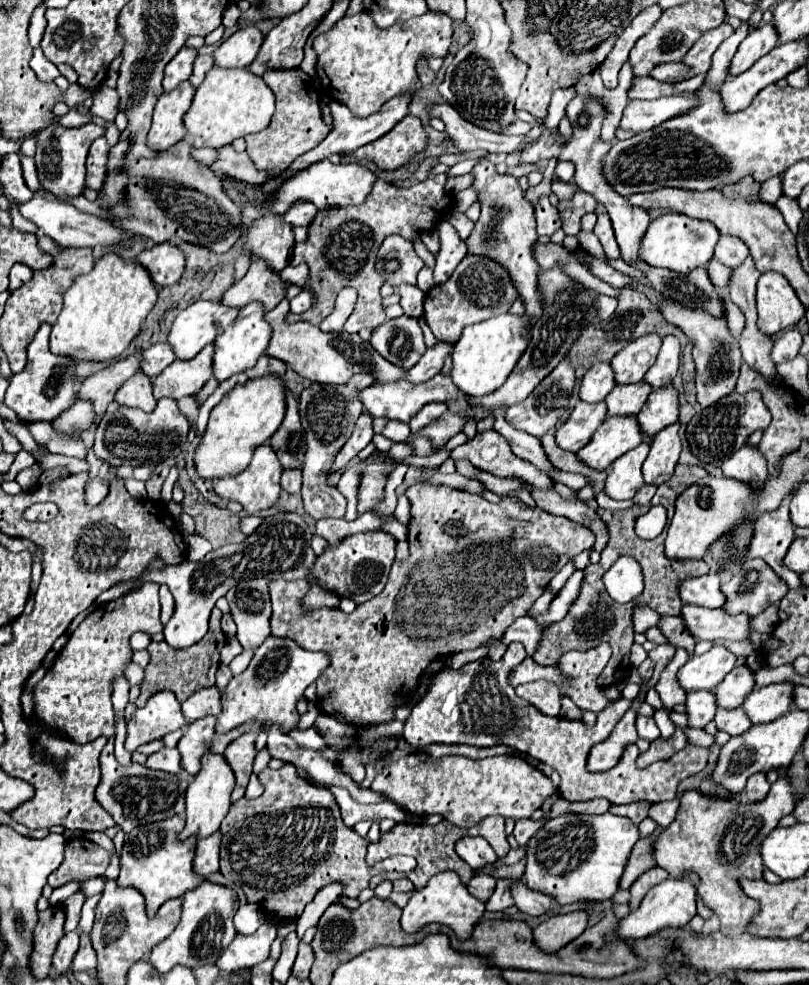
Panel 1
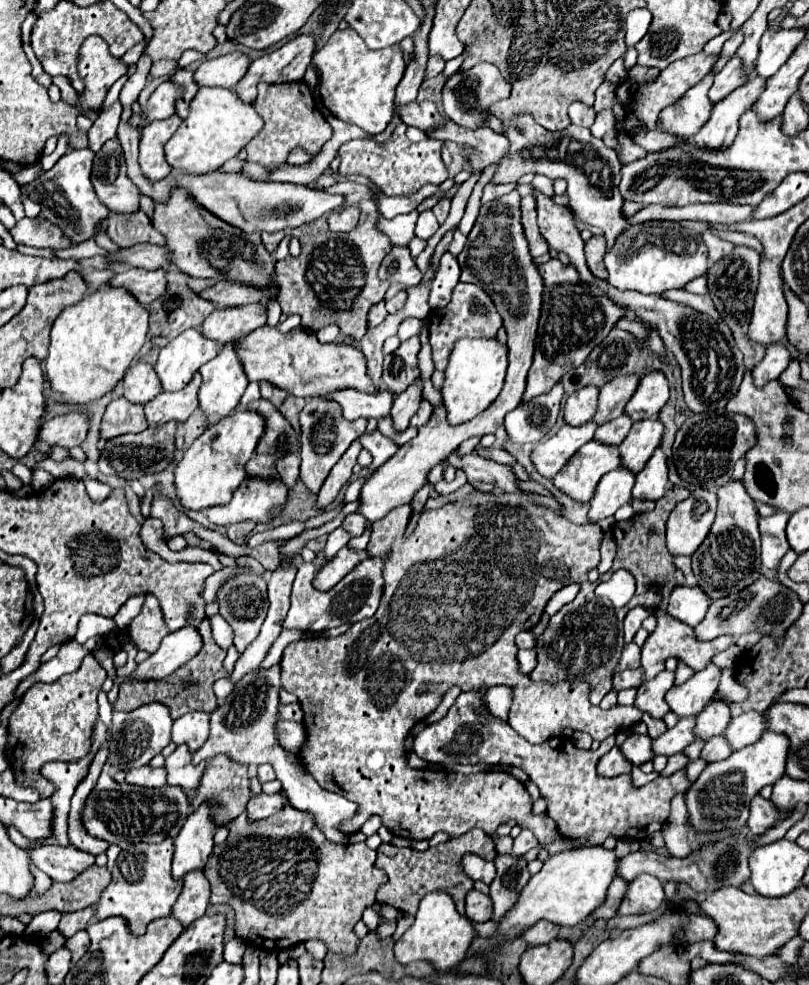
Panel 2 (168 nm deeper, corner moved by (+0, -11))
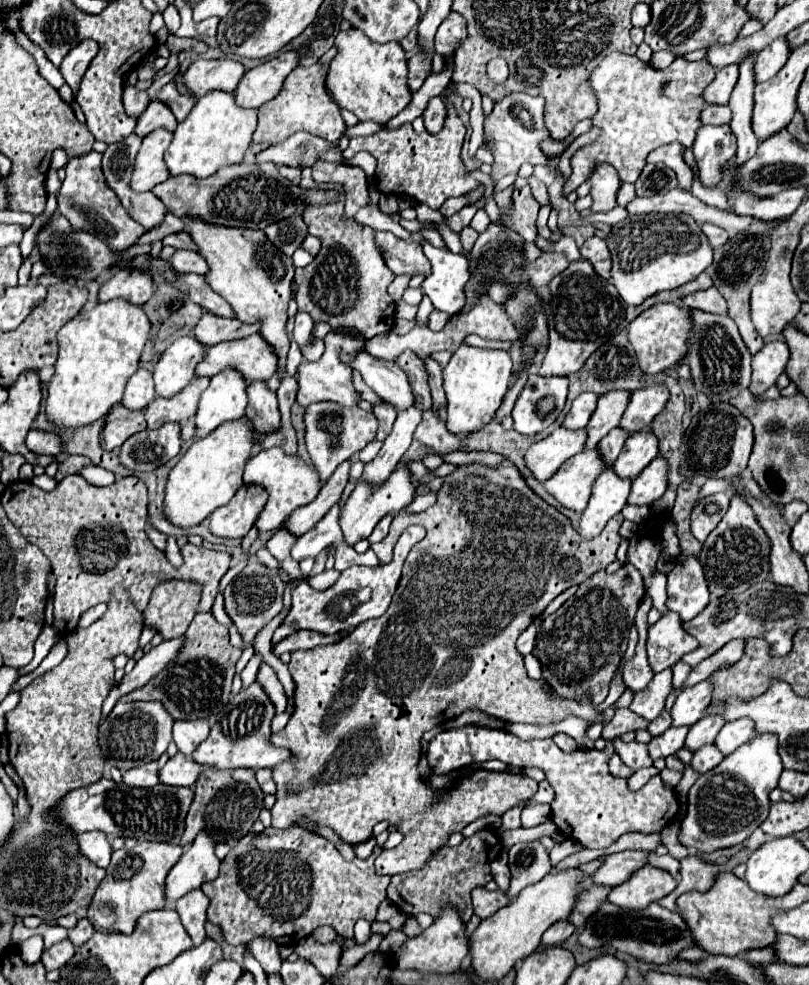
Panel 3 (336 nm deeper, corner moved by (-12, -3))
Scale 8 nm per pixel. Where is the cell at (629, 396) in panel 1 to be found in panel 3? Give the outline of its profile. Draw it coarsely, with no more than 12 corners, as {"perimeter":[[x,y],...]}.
{"perimeter":[[616,426],[600,440],[600,454],[614,462],[620,454],[628,430]]}

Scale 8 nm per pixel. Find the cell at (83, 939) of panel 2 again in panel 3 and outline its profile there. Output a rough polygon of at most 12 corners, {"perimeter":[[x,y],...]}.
{"perimeter":[[80,918],[76,928],[68,932],[70,942],[78,948],[92,938],[88,918]]}

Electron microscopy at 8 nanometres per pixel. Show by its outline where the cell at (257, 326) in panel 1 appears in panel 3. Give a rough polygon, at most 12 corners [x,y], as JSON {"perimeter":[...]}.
{"perimeter":[[222,370],[202,392],[196,436],[244,416],[248,382]]}

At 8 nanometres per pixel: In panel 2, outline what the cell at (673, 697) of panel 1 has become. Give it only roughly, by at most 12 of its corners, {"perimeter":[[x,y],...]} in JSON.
{"perimeter":[[662,670],[646,680],[634,706],[652,718],[668,712],[664,694],[674,684],[674,672]]}

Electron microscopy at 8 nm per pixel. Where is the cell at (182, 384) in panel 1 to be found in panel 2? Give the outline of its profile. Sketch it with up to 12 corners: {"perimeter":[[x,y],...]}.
{"perimeter":[[202,376],[144,404],[148,426],[184,422],[198,408]]}

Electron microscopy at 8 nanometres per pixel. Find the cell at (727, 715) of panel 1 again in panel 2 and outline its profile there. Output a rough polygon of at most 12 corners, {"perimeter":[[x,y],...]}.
{"perimeter":[[722,736],[708,740],[700,752],[704,762],[718,762],[732,754]]}

